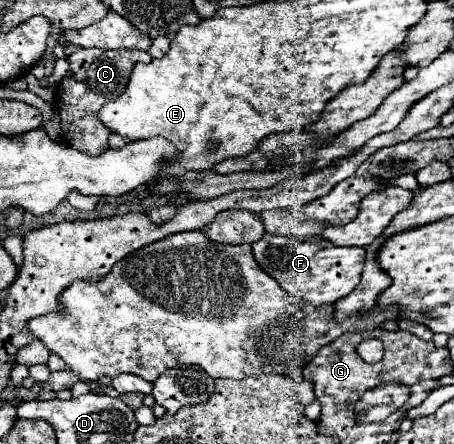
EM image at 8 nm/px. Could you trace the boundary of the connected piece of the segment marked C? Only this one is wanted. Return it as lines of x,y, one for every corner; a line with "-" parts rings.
76,49
66,57
70,63
68,73
56,87
56,109
62,123
62,135
64,141
88,155
100,155
108,149
108,129
98,121
96,113
100,107
108,101
114,101
118,95
122,95
132,67
138,61
152,61
152,57
146,51
138,49
118,49
118,51
106,51
106,49

